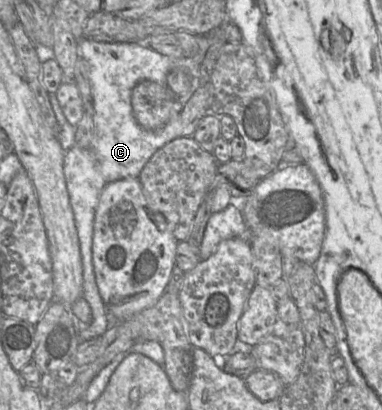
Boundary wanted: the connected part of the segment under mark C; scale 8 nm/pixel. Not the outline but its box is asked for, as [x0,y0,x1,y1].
[63,37,206,342]

